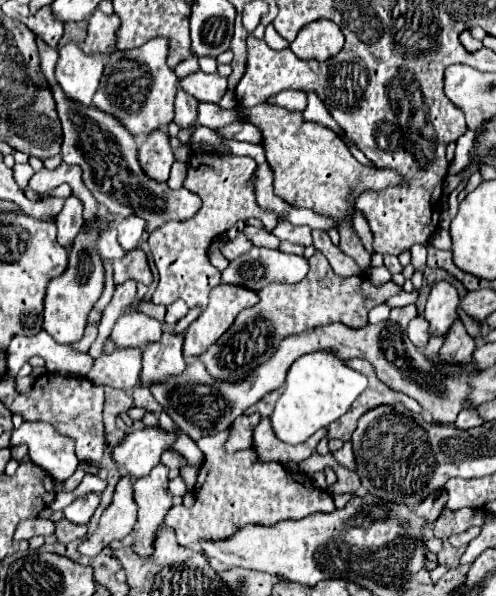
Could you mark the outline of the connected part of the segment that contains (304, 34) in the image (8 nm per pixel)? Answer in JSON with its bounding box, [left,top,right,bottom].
[290,20,344,60]

